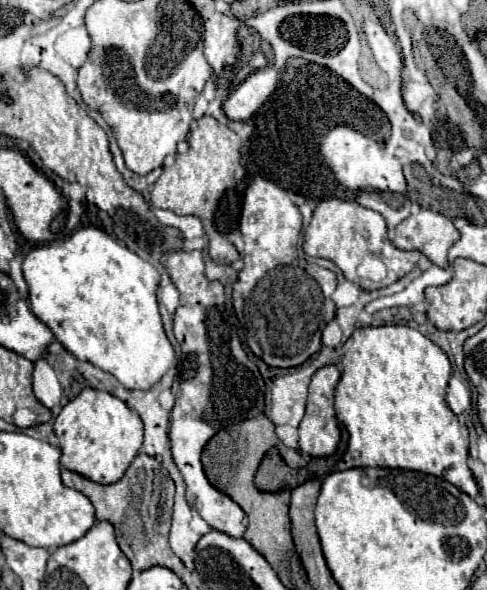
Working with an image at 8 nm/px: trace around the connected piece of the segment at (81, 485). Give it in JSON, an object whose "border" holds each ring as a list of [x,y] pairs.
{"border":[[[62,468],[62,482],[68,488],[82,492],[92,502],[92,506],[96,510],[96,520],[106,518],[116,530],[120,530],[124,510],[130,504],[130,488],[128,488],[126,476],[116,484],[104,486],[104,484],[96,484],[76,472]]]}

